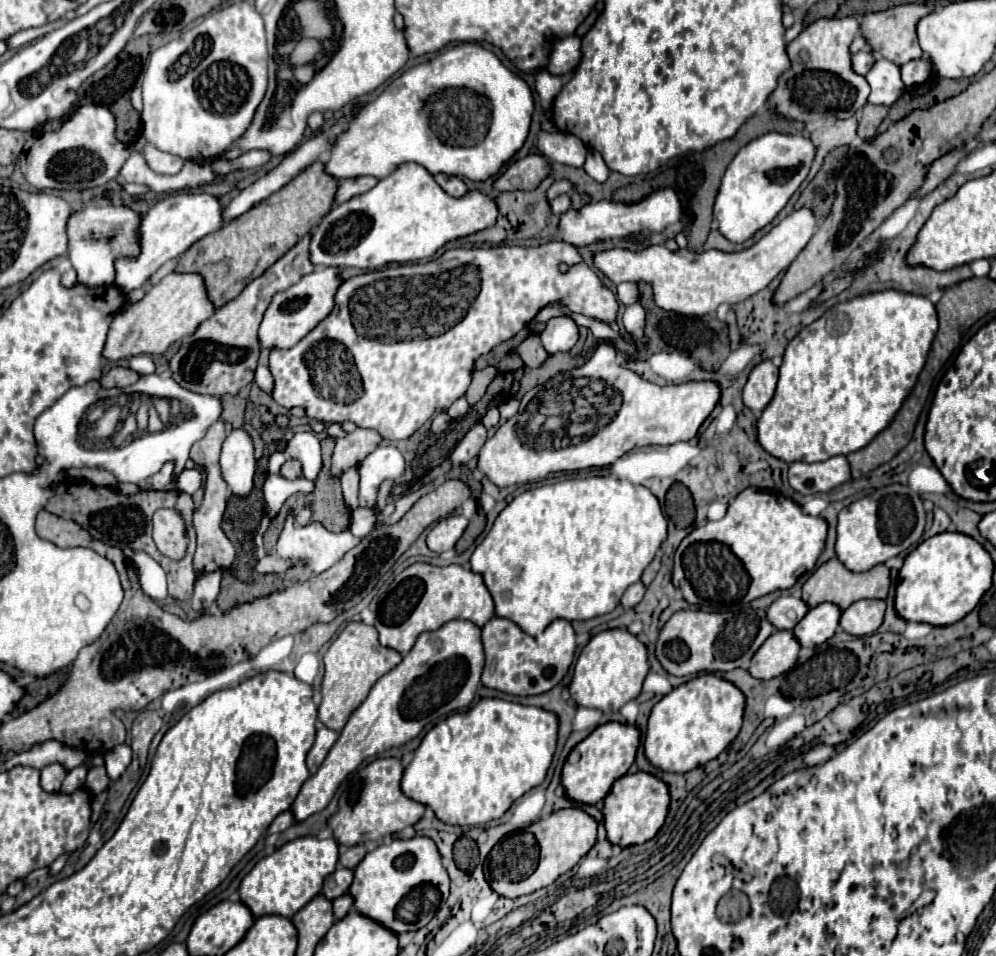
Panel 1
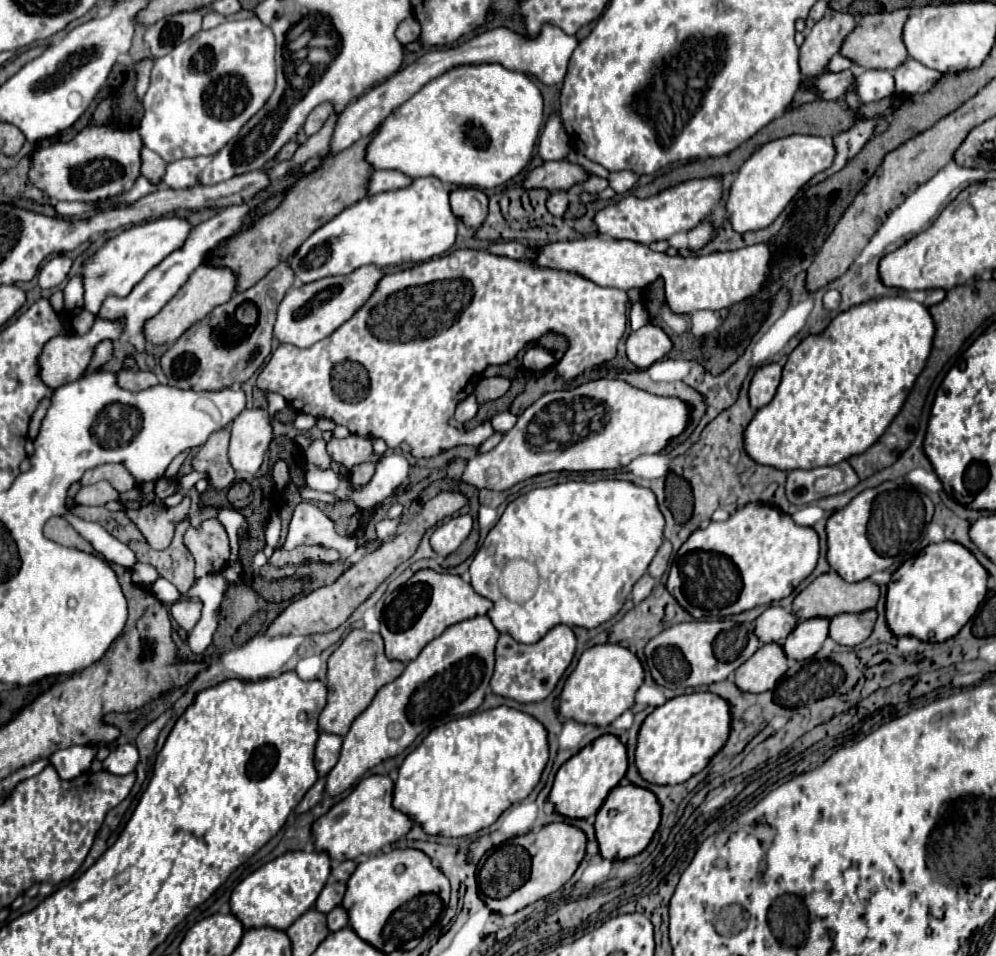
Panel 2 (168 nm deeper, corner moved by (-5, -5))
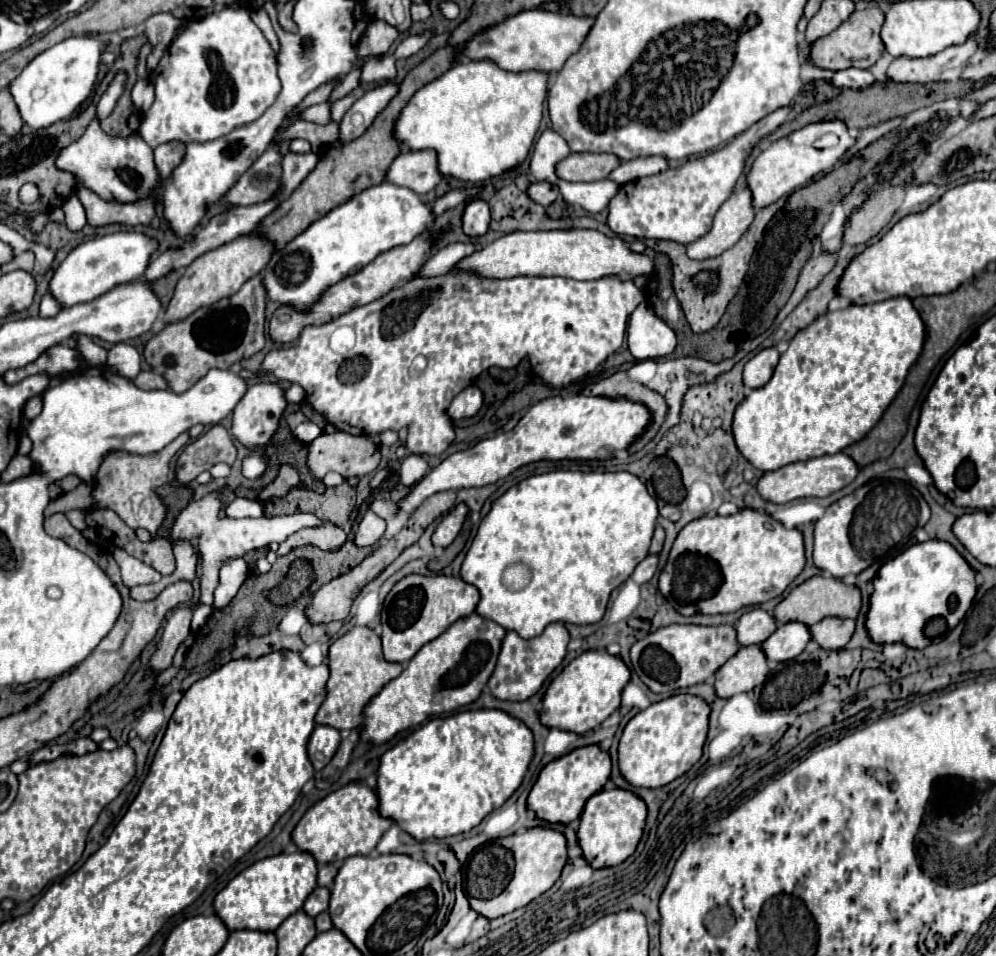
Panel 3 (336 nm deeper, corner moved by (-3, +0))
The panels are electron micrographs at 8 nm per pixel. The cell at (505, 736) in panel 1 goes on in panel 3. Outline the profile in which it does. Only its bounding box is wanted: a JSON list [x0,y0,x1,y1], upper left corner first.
[377,709,535,841]

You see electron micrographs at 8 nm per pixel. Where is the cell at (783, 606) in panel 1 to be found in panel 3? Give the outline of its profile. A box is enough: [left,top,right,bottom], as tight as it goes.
[737,609,777,645]

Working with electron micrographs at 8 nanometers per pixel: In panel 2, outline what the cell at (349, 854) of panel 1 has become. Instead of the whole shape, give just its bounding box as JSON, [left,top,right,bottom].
[331,860,357,882]

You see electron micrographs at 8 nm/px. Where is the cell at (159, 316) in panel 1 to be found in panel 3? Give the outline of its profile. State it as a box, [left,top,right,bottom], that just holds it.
[163,235,273,325]

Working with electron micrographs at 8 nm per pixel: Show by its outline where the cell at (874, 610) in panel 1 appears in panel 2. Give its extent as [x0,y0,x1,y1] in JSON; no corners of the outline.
[829,610,875,646]

